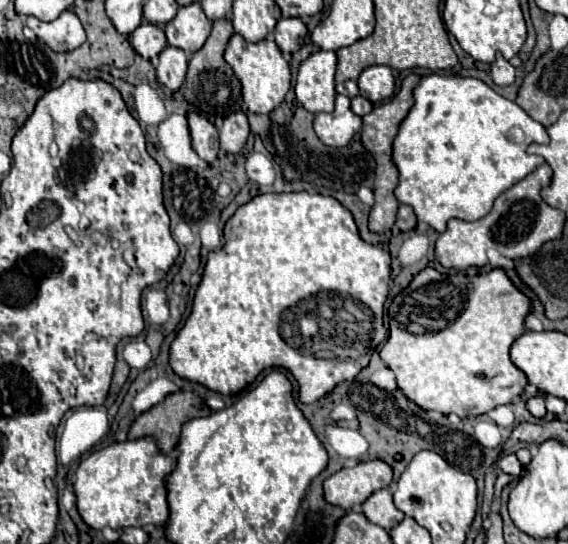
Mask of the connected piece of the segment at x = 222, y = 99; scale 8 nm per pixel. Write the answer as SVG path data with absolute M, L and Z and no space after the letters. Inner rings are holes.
M229 19L215 21L213 31L211 31L207 43L203 45L203 49L193 53L189 59L189 71L187 71L187 79L183 85L183 95L193 111L197 111L199 115L205 115L209 119L217 119L217 117L223 119L225 115L231 115L233 111L241 109L241 83L233 75L233 69L229 67L229 63L225 63L225 59L223 59L223 51L227 47L231 35L233 35L233 25Z

